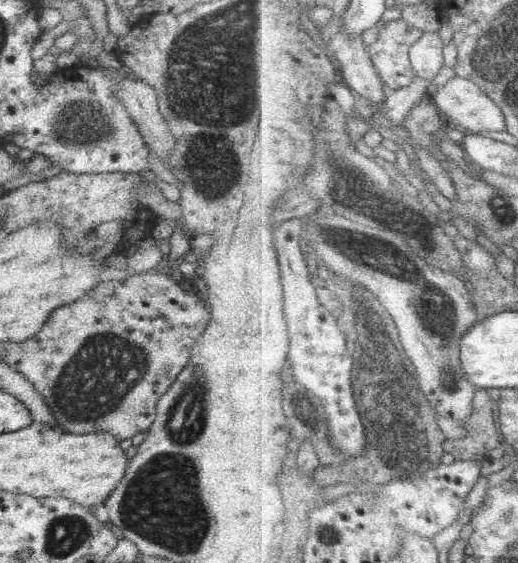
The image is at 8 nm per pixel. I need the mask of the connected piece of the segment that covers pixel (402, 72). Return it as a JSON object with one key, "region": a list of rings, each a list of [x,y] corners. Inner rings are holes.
{"region":[[[400,18],[388,22],[380,31],[378,40],[370,47],[376,67],[390,92],[410,87],[417,71],[411,63],[411,47],[416,45],[425,31]]]}

